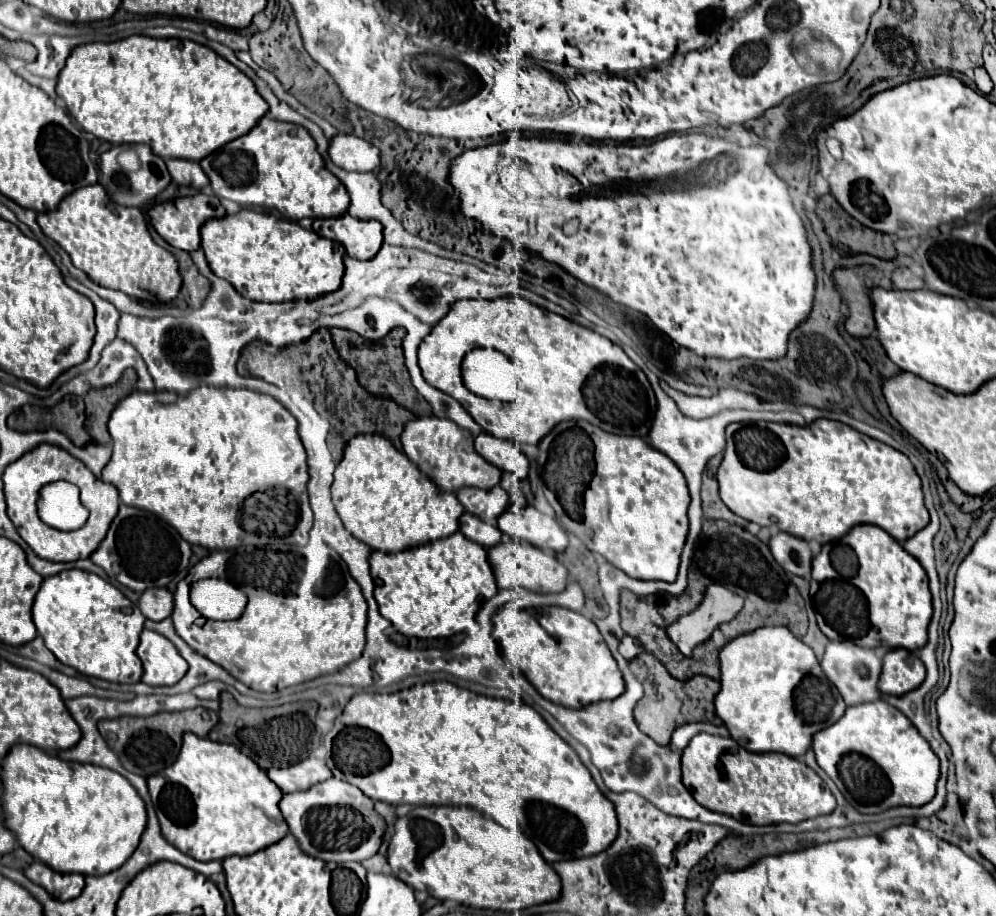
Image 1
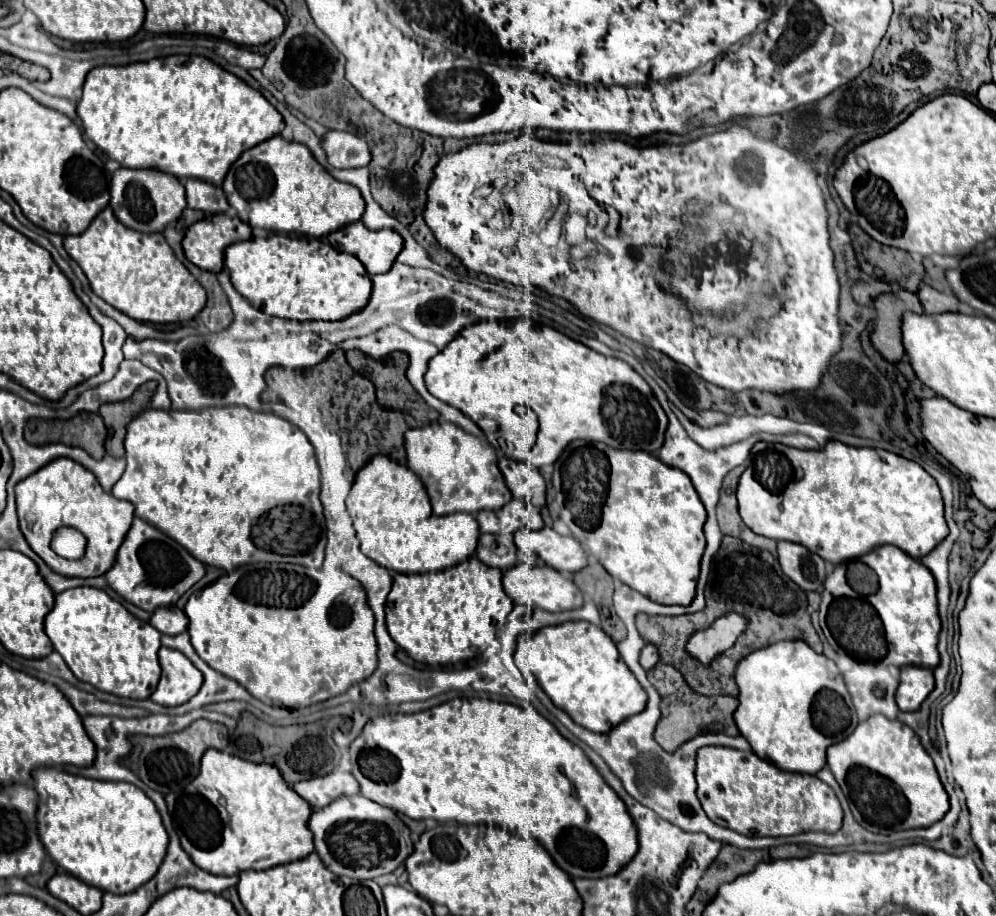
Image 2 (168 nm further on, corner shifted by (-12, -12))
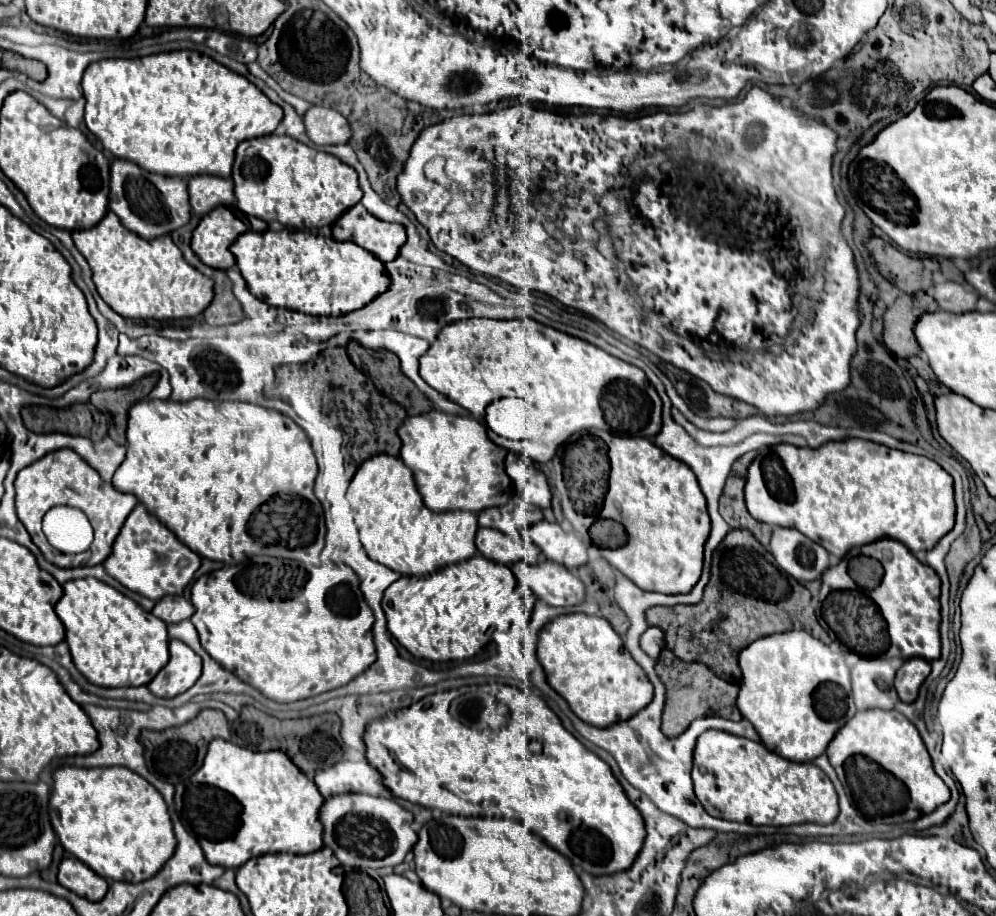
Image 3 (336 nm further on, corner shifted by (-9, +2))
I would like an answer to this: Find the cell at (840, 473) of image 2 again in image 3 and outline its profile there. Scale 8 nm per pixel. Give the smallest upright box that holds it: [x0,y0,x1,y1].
[746,438,956,558]

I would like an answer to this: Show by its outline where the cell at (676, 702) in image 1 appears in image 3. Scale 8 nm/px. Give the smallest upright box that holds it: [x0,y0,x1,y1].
[656,652,742,736]

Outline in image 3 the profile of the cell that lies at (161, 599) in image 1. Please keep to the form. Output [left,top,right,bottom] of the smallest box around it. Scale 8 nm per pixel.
[152,596,194,624]

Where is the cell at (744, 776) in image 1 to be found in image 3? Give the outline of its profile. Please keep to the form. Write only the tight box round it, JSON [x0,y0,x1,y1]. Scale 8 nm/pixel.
[692,730,838,826]

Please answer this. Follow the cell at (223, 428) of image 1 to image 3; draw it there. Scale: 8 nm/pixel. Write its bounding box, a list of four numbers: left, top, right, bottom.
[112,398,326,564]

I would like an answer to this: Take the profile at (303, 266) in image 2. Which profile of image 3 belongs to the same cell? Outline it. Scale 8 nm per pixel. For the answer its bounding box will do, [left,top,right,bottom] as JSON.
[230,232,390,316]

